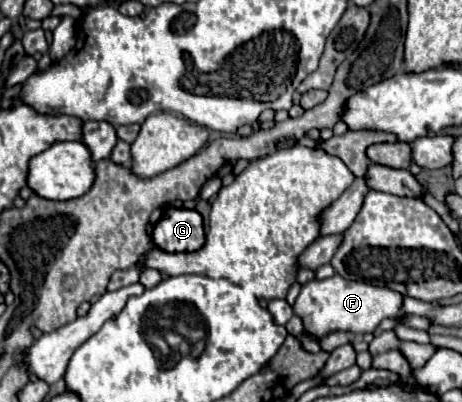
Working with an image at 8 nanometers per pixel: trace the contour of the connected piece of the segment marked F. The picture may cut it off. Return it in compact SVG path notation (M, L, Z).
M339 274L325 278L325 280L311 280L303 284L295 304L293 312L303 320L303 328L307 334L323 338L331 332L355 332L355 334L367 334L375 332L375 328L381 324L381 320L395 316L401 310L403 296L389 288L371 286L365 282L351 282L341 278Z

